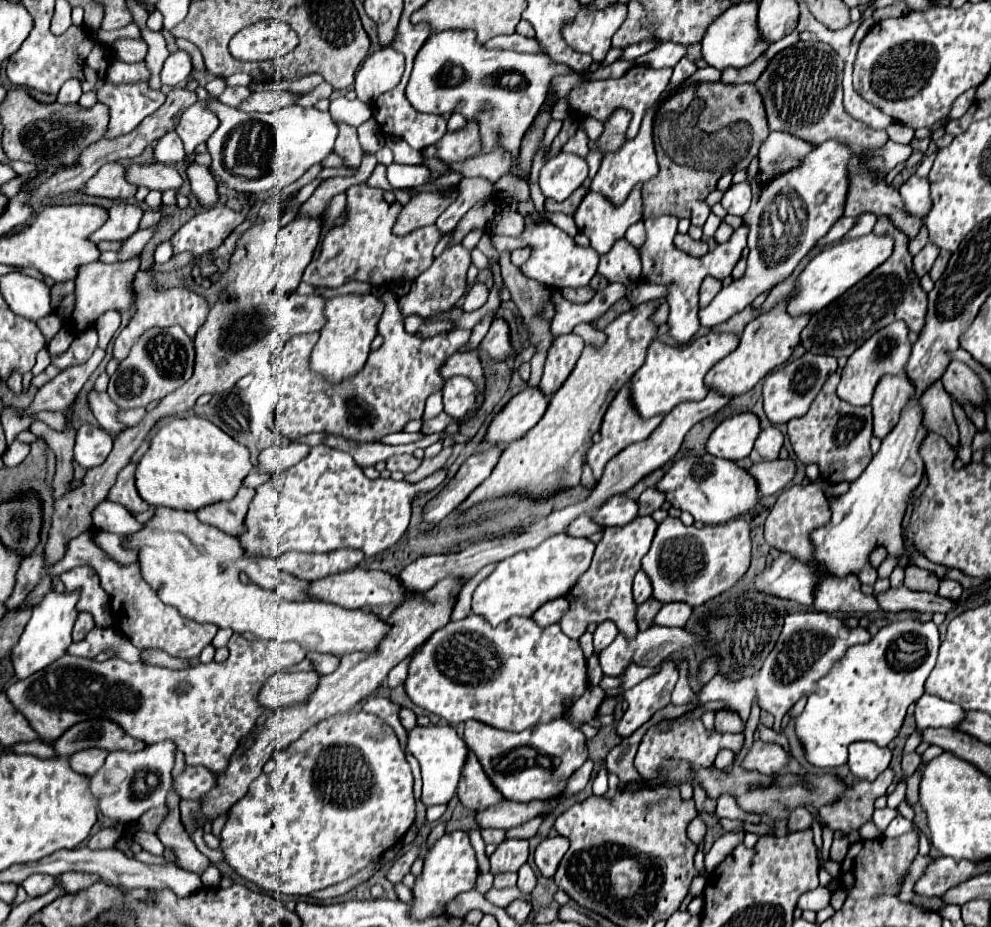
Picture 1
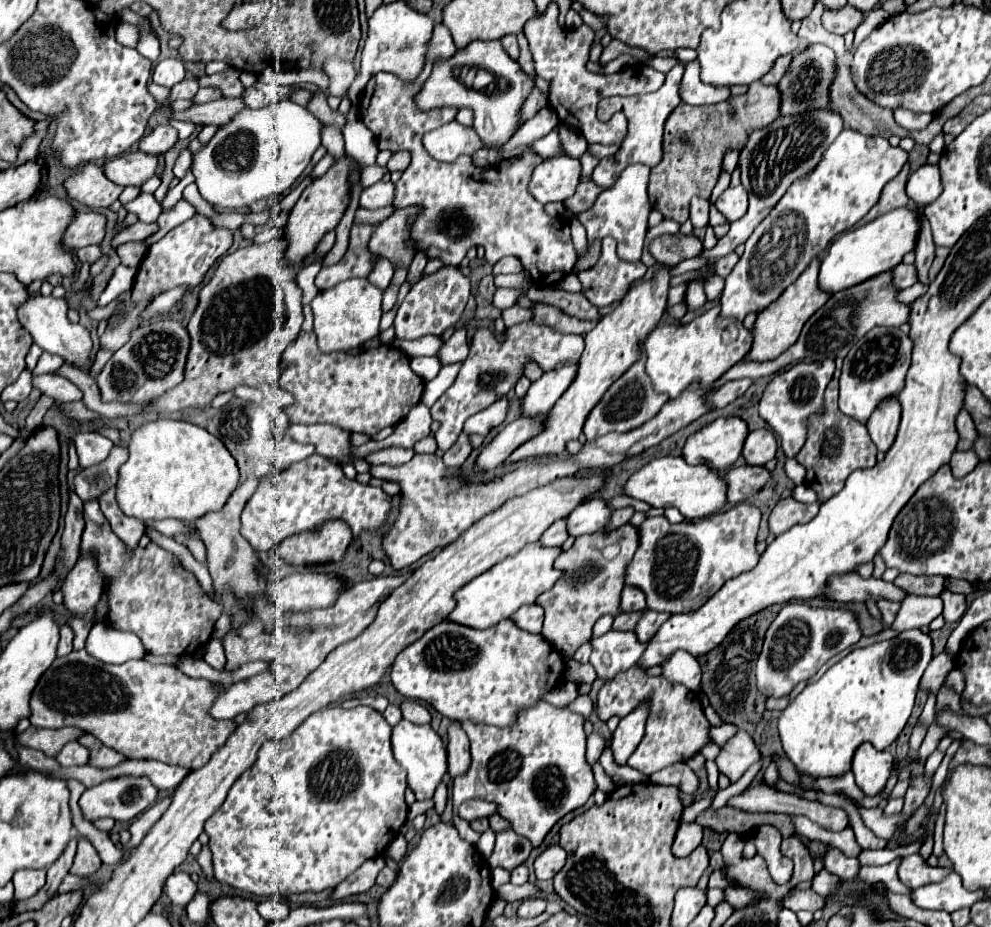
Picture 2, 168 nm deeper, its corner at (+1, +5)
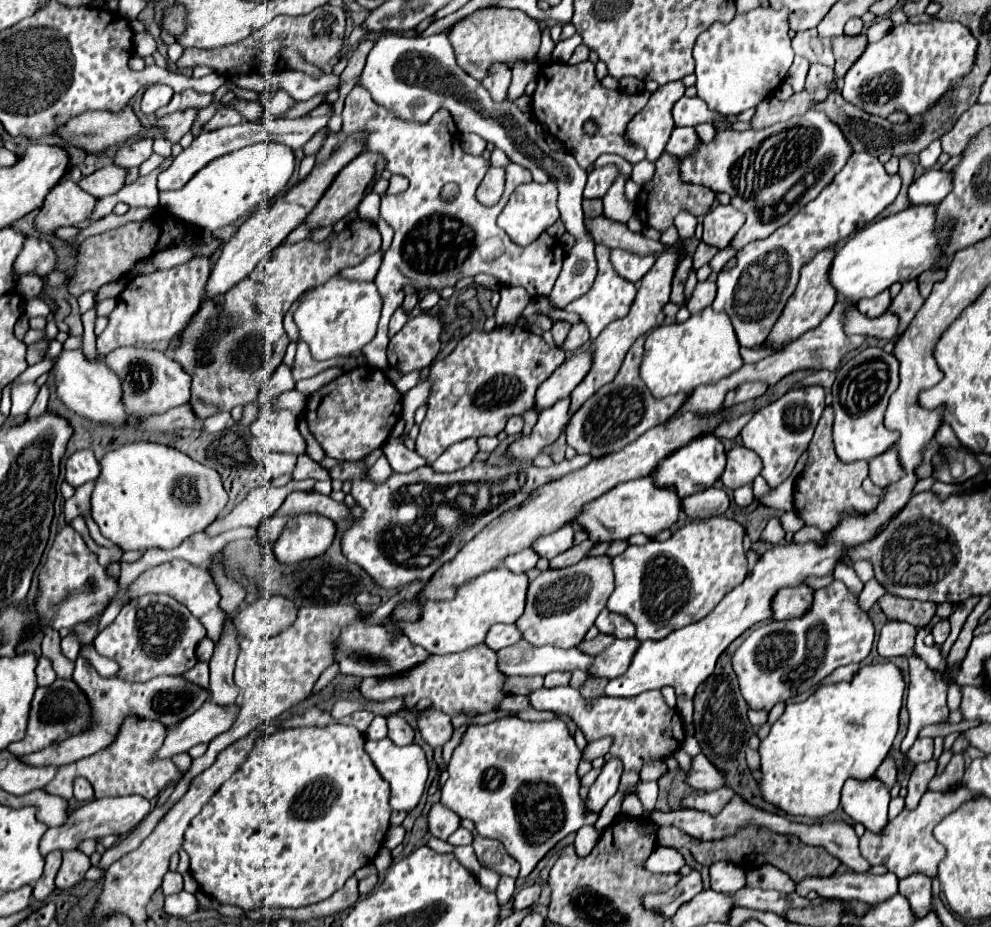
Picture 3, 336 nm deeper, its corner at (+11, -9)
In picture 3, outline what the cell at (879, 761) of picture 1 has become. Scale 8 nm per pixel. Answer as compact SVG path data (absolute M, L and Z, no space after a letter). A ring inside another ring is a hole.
M872 777L866 781L848 779L842 787L842 809L854 823L864 825L866 831L876 835L888 825L888 801L890 789Z

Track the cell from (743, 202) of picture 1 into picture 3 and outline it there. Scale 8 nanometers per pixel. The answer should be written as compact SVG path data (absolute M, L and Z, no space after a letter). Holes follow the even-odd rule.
M718 205L704 217L704 237L706 245L724 249L732 243L738 229L744 225L746 215L732 205Z

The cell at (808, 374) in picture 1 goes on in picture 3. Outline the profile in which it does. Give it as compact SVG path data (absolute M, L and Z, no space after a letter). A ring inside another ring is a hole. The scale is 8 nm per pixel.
M820 385L806 389L790 389L778 401L760 409L750 423L742 429L742 445L756 451L764 463L760 475L766 479L770 489L776 489L782 481L786 481L798 461L798 457L808 449L812 441L814 429L824 413L824 389Z

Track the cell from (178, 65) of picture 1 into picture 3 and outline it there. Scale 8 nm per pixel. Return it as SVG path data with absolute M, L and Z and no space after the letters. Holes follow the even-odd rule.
M152 85L152 87L148 87L144 97L142 97L142 113L146 113L146 115L156 113L160 107L168 105L172 95L174 95L174 91L168 85Z

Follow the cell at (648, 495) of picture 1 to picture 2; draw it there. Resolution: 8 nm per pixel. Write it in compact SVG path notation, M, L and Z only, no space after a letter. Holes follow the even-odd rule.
M622 507L622 509L616 509L616 511L614 511L614 517L610 519L610 525L606 527L606 531L610 531L610 529L616 529L618 525L624 525L624 523L628 523L632 515L634 515L634 507Z

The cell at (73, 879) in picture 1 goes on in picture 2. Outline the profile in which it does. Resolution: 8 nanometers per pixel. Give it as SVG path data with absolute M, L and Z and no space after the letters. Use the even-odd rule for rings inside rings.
M80 839L78 841L78 853L74 857L74 865L70 869L70 875L78 875L78 877L90 877L100 869L102 861L96 853L96 849L92 847L92 843L88 839Z

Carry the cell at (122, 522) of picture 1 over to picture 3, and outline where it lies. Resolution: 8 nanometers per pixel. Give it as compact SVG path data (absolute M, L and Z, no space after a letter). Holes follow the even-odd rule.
M205 636L204 639L198 644L196 653L197 657L200 661L209 662L213 651L214 651L214 643L208 636Z

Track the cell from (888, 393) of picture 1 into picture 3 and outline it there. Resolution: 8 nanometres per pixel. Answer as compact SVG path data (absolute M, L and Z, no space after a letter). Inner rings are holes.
M890 447L884 455L878 455L870 463L870 479L876 487L888 487L904 477L904 469L898 459L898 451Z

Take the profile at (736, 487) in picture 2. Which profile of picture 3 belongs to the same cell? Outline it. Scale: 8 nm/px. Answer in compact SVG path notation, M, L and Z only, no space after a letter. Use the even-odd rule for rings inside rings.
M704 489L696 495L682 499L682 511L692 519L710 519L714 515L724 515L728 509L728 495L724 489Z

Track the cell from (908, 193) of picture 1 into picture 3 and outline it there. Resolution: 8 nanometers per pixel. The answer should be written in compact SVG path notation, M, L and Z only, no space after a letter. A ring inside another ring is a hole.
M928 169L922 177L918 177L908 189L908 197L912 205L922 203L940 203L952 191L952 173L942 169Z

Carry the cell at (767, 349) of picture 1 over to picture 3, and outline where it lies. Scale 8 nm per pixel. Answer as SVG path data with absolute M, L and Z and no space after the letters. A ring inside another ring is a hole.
M828 247L824 251L820 251L812 261L808 261L802 271L800 271L800 283L792 295L792 299L788 299L788 305L786 309L782 311L780 319L776 321L776 325L772 327L772 333L770 337L766 339L766 347L774 347L774 349L780 349L784 347L786 343L790 343L792 339L800 337L804 331L808 329L814 329L824 317L828 317L828 313L832 311L832 307L836 305L838 301L838 293L836 289L832 287L830 279L828 279L828 271L830 271L830 265L834 261L834 255L836 255L836 249L834 247Z

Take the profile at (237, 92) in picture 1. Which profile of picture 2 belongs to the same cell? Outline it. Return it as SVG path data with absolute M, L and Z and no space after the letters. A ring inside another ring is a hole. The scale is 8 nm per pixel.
M204 87L204 89L200 89L200 91L196 93L194 101L196 101L196 103L208 103L208 101L216 101L216 99L220 99L220 97L222 97L222 91L220 91L218 87Z

